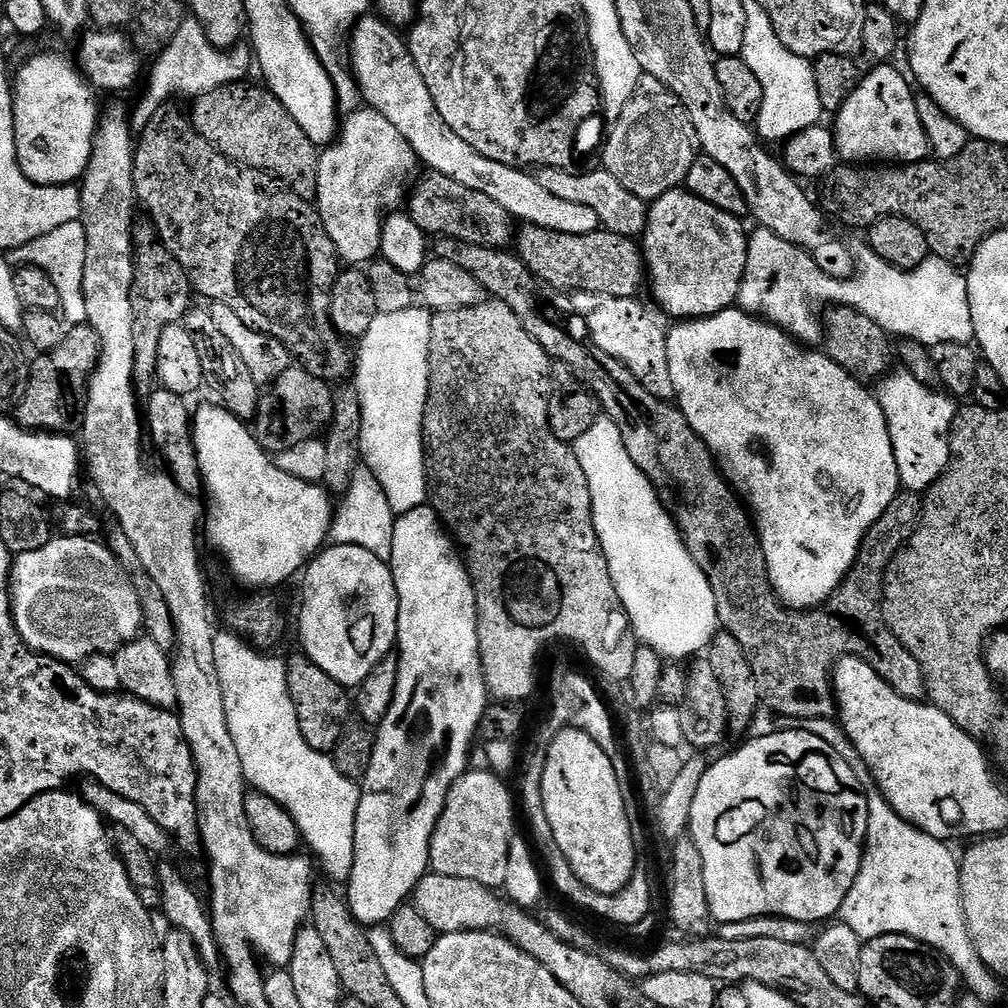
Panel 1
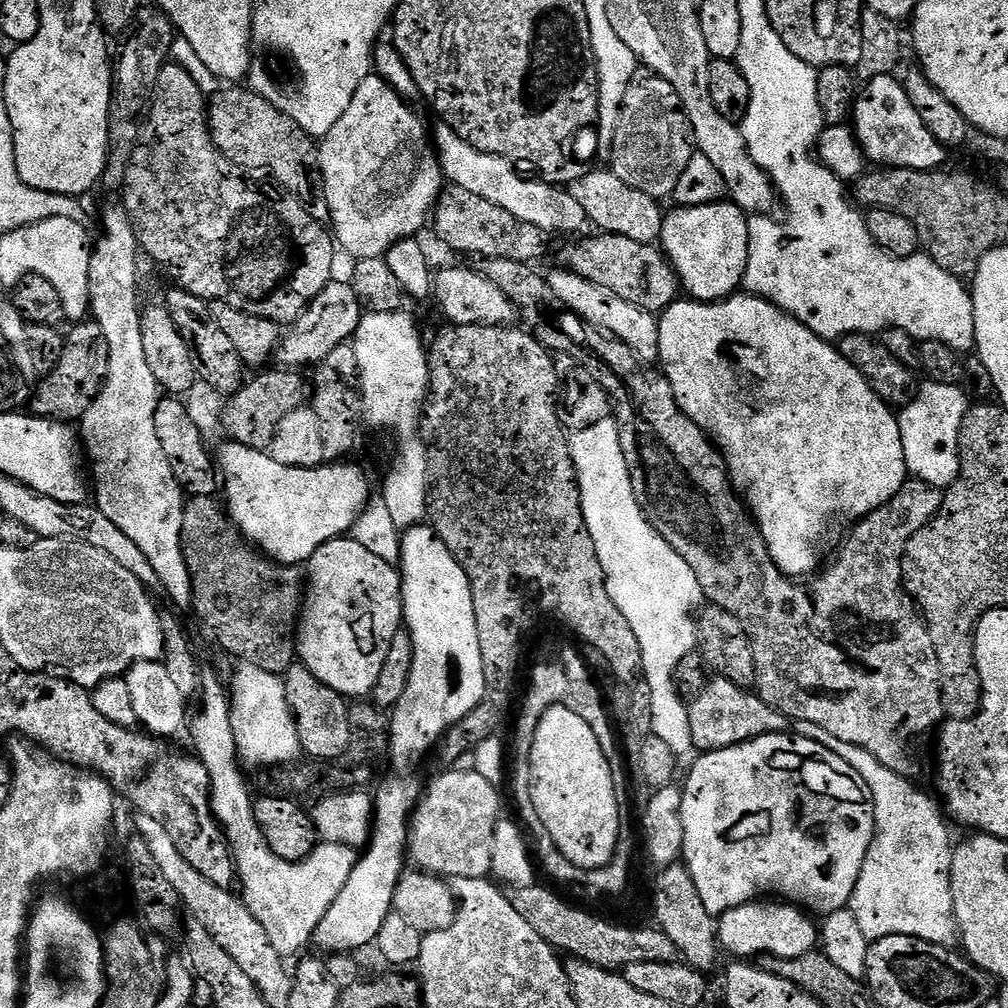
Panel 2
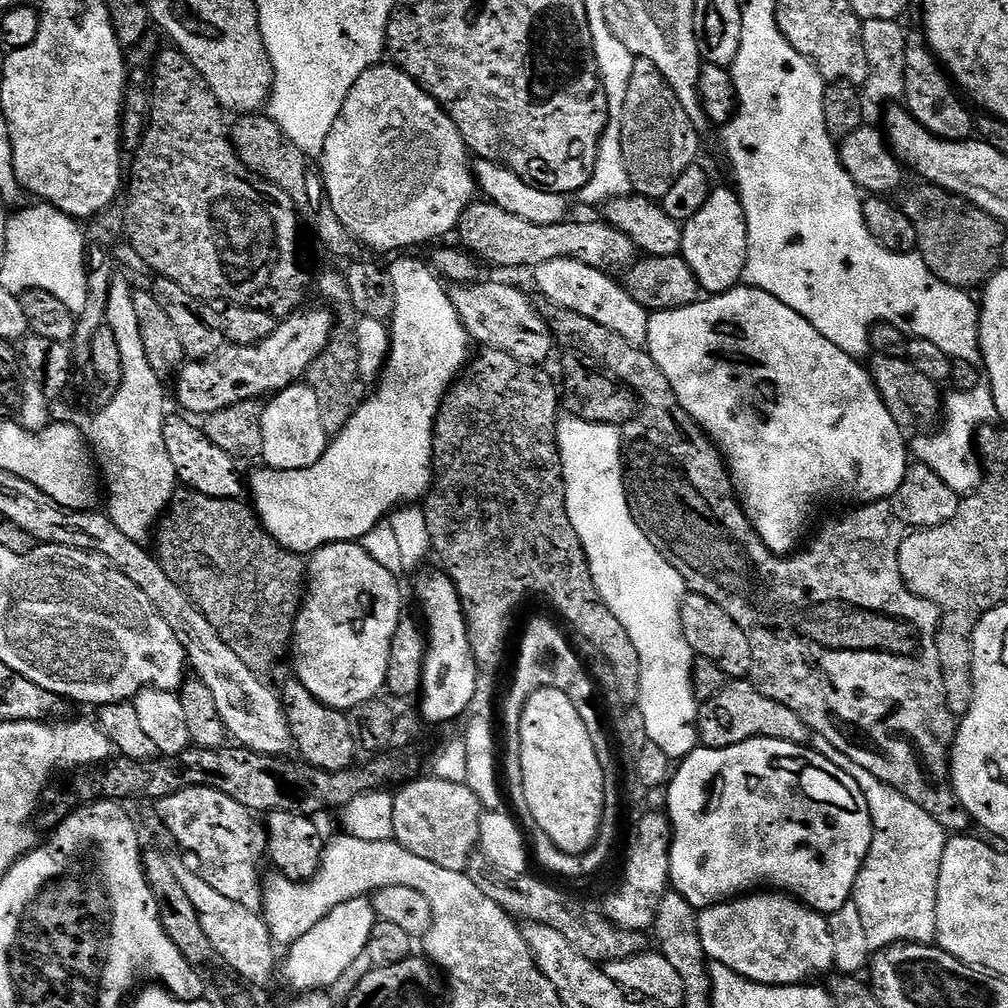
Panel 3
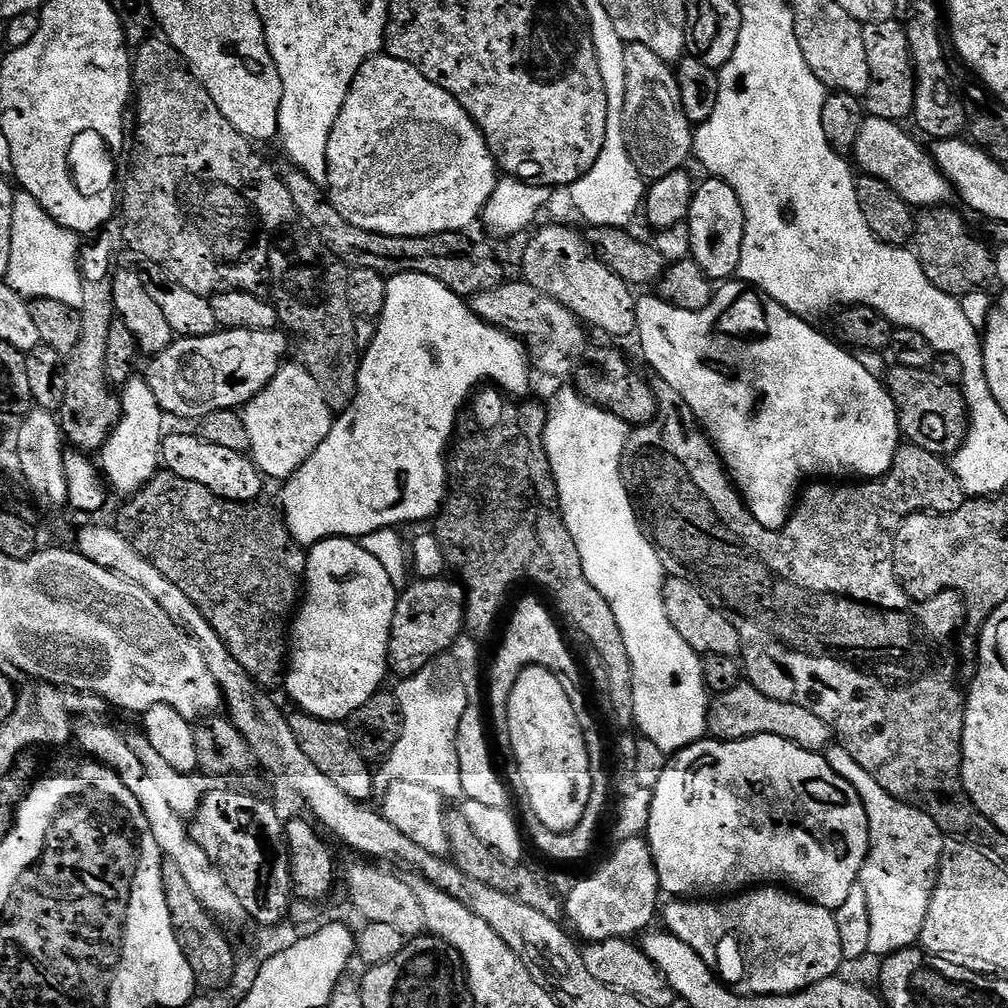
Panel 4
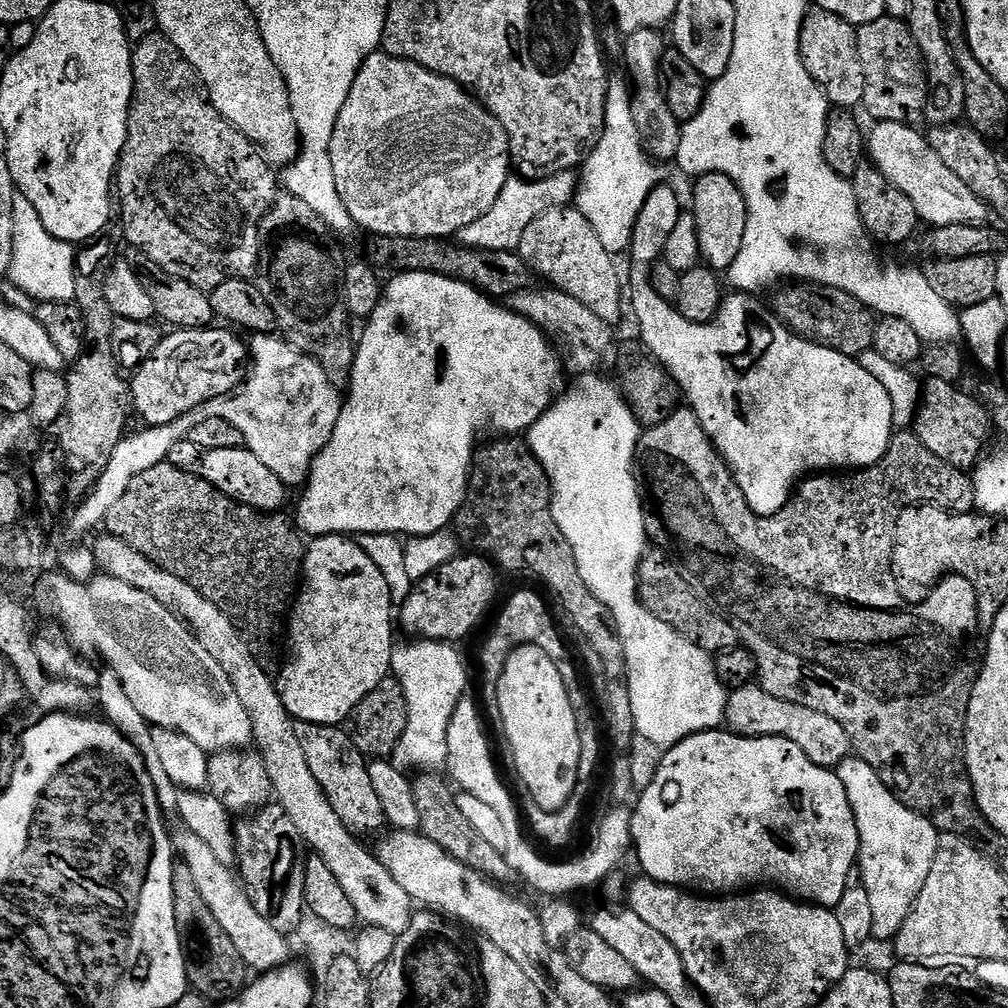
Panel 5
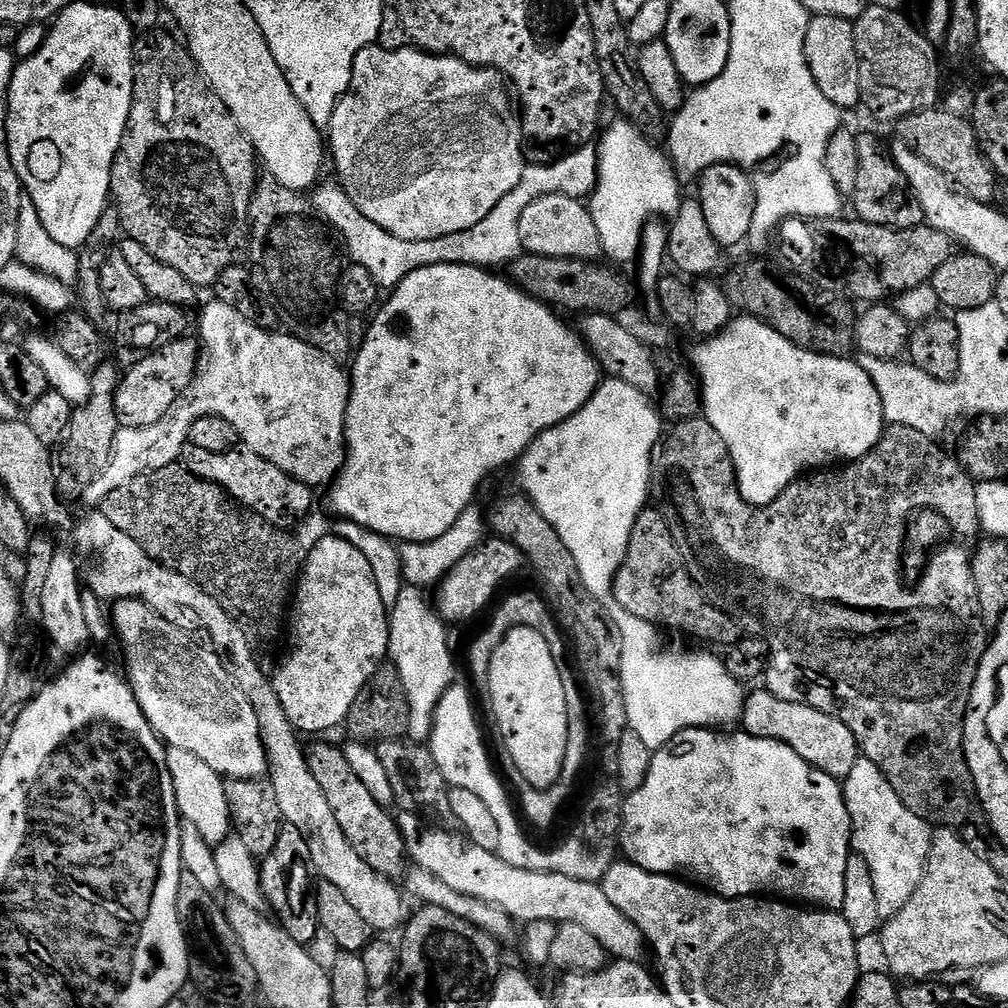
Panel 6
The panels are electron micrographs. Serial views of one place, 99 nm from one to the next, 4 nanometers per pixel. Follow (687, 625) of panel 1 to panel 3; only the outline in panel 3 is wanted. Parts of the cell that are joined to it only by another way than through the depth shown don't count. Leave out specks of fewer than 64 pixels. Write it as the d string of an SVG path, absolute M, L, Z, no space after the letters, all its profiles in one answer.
M568 414L557 423L556 444L560 448L560 465L564 471L566 510L570 514L570 522L574 526L574 530L584 547L584 553L590 566L590 574L594 578L594 586L598 590L602 602L606 602L606 606L610 606L610 614L614 614L614 618L618 618L618 622L622 622L626 634L630 634L630 642L634 642L634 650L638 650L638 662L640 663L640 699L638 706L642 710L642 718L646 718L646 730L650 734L656 734L656 732L699 733L701 705L698 703L694 690L692 689L692 662L694 653L690 642L686 642L684 631L682 630L682 622L680 621L680 607L686 595L686 585L682 574L678 574L678 570L674 570L674 566L670 566L668 559L652 545L648 535L637 526L636 520L632 517L632 511L628 505L628 490L624 483L621 429L615 424L595 424L594 422L586 422L582 418Z

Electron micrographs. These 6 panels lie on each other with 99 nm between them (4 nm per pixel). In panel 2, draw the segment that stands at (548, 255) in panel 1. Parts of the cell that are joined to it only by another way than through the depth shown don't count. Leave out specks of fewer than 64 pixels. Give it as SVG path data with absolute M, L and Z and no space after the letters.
M609 232L595 235L585 235L583 238L580 238L585 238L585 240L578 241L576 248L562 249L559 267L573 272L578 278L586 278L586 282L594 282L594 286L602 286L602 290L610 290L610 294L618 294L618 298L630 302L630 306L638 306L642 310L653 314L663 313L665 308L676 303L682 292L680 279L676 276L676 271L673 270L667 256L664 255L663 251L656 244L633 242L631 238L615 236Z

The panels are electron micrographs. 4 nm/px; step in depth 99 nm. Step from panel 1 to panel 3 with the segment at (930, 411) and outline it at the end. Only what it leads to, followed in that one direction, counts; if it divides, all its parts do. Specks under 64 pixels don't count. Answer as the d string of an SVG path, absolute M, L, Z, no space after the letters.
M983 390L953 391L951 395L949 400L947 397L943 401L942 423L939 427L927 434L917 435L920 437L913 444L911 441L910 448L915 459L930 470L934 470L934 474L938 474L938 478L942 478L942 482L946 482L946 486L950 486L950 490L967 494L973 492L982 479L982 460L976 447L976 433L985 427L986 420L980 413L980 408L994 409L994 398L991 391L988 390L984 390L984 392Z

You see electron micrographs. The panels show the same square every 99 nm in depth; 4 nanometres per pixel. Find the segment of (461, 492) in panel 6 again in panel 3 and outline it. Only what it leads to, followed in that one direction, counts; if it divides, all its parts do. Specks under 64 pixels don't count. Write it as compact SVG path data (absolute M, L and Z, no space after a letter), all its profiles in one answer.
M404 254L396 258L401 258L401 260L394 261L392 268L390 267L390 275L394 282L394 302L396 303L394 314L390 321L392 345L388 352L388 363L385 364L383 372L378 377L378 383L375 385L375 387L377 386L376 393L373 396L371 393L364 403L360 405L360 409L352 415L350 422L346 422L344 429L331 437L328 449L322 454L322 458L318 458L318 462L314 462L314 466L303 468L302 470L278 470L277 468L260 466L260 469L253 474L252 480L250 476L250 496L252 492L250 500L256 509L257 516L263 522L265 530L282 547L288 548L292 552L311 554L317 552L320 548L326 547L328 544L358 542L366 534L370 534L370 530L374 530L374 526L381 524L385 518L391 517L397 508L412 506L417 502L423 501L424 497L428 494L429 488L432 487L432 431L436 425L436 415L440 409L440 404L444 401L445 394L448 393L449 388L451 388L452 384L469 363L468 344L470 345L470 337L458 318L458 310L454 310L449 289L445 287L440 277L432 271L425 261L423 264L422 261L411 260L408 256L411 255Z

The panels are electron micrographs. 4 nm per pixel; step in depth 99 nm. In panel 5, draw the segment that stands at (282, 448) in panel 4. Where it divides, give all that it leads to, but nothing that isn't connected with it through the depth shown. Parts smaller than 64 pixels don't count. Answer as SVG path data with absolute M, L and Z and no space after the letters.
M253 335L250 340L250 371L244 383L231 396L219 396L217 400L206 402L166 426L145 427L144 432L125 435L114 450L109 465L97 478L96 485L75 505L72 528L80 536L96 527L99 529L106 514L110 514L122 494L126 494L130 482L134 482L138 474L165 463L170 450L174 450L178 442L188 439L190 430L206 418L226 418L230 426L242 433L244 447L250 449L267 468L274 470L289 489L299 489L307 484L312 464L330 442L334 426L338 426L341 403L341 389L330 380L326 370L313 356L299 352L279 335Z

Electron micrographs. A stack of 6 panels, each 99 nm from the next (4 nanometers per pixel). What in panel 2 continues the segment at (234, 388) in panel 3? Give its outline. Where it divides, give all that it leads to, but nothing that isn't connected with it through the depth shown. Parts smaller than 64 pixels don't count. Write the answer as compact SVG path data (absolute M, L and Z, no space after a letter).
M333 279L316 297L308 304L296 321L283 333L278 349L278 360L288 370L304 370L307 364L316 364L324 360L335 348L340 348L344 343L355 337L360 318L362 305L358 294L353 290L351 283Z

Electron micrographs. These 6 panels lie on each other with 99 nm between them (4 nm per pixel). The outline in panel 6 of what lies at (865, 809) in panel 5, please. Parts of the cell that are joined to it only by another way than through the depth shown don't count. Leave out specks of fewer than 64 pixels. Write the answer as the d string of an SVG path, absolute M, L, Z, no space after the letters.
M859 759L854 762L850 774L842 782L844 801L852 823L852 847L855 855L866 858L866 866L870 868L870 878L874 880L874 895L878 898L878 914L881 918L896 916L910 898L914 898L914 890L924 877L928 865L928 855L932 849L933 825L926 823L918 814L910 814L906 806L902 806L902 798L894 794L894 786L886 782L886 774L874 766L874 762Z

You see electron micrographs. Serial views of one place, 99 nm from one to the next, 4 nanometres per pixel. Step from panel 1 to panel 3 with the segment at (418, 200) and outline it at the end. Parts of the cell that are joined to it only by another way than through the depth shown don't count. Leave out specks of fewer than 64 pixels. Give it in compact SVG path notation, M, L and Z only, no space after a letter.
M484 198L469 204L468 209L462 214L458 225L459 236L459 243L477 260L485 265L497 264L500 268L534 270L542 266L542 262L552 262L554 258L570 258L586 266L594 266L600 272L620 274L638 259L636 243L626 234L622 234L622 230L603 219L569 218L561 224L526 222L526 218L518 218L518 214L510 214L502 210L502 206Z

